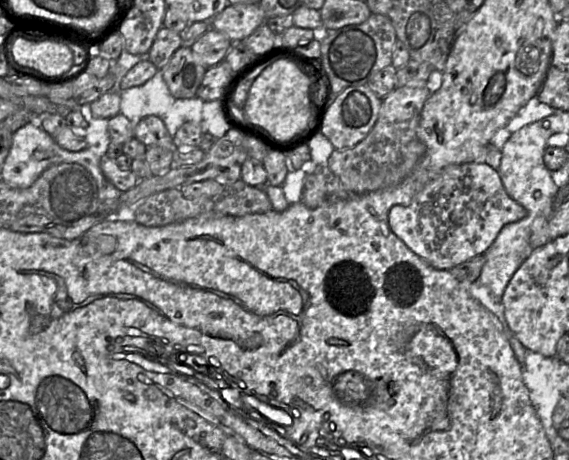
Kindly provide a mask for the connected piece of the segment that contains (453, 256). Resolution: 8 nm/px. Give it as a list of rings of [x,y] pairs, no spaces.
[[[469,162],[444,168],[408,206],[393,206],[388,218],[390,229],[416,255],[436,269],[452,270],[484,254],[505,225],[523,219],[527,214],[527,209],[507,194],[498,170],[484,162]]]

